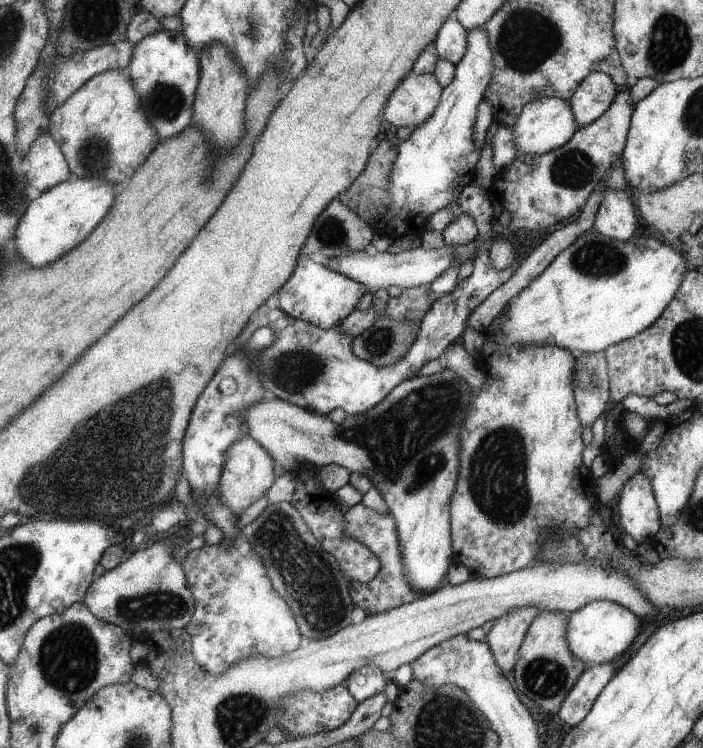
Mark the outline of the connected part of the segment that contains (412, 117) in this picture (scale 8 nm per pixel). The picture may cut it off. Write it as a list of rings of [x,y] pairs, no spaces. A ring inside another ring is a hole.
[[[410,72],[391,95],[385,119],[397,128],[417,129],[433,116],[441,102],[442,92],[444,87],[433,72],[423,75]]]

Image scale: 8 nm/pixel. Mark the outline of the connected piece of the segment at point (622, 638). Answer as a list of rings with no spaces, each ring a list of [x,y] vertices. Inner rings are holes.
[[[592,601],[580,610],[569,613],[567,641],[573,653],[592,666],[612,664],[638,638],[640,626],[640,620],[629,607],[612,604],[610,601]]]

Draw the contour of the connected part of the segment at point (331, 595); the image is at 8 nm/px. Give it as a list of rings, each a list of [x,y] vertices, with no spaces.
[[[292,502],[268,505],[241,533],[240,536],[246,536],[261,554],[274,590],[293,610],[302,636],[312,641],[321,640],[352,624],[350,617],[355,604],[349,593],[350,580]]]

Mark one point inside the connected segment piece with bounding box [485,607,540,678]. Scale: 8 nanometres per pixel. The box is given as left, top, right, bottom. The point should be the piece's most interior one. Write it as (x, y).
(505, 636)

